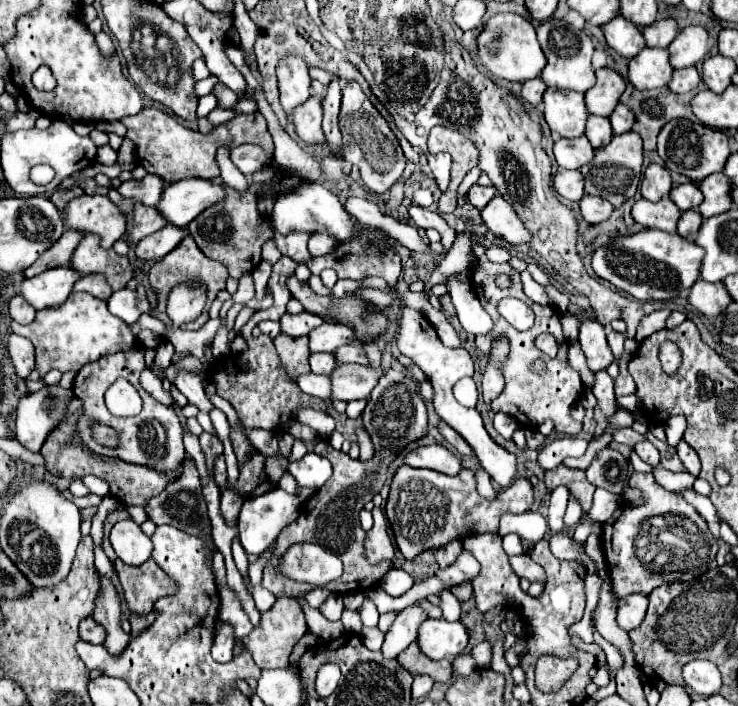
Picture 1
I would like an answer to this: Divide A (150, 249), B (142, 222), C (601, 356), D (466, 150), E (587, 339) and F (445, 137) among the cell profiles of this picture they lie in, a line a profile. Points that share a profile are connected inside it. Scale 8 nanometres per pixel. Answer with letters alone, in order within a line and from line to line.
A
B
C E
D F

